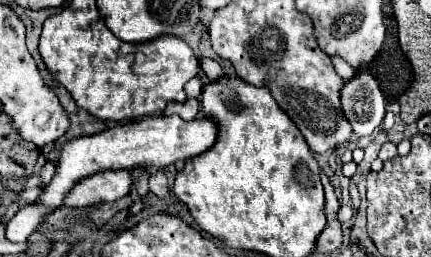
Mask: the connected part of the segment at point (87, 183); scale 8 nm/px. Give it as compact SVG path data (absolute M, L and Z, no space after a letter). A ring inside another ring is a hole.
M125 169L117 171L99 171L93 173L79 183L65 195L65 207L89 207L95 203L111 203L125 197L131 191L131 177Z

